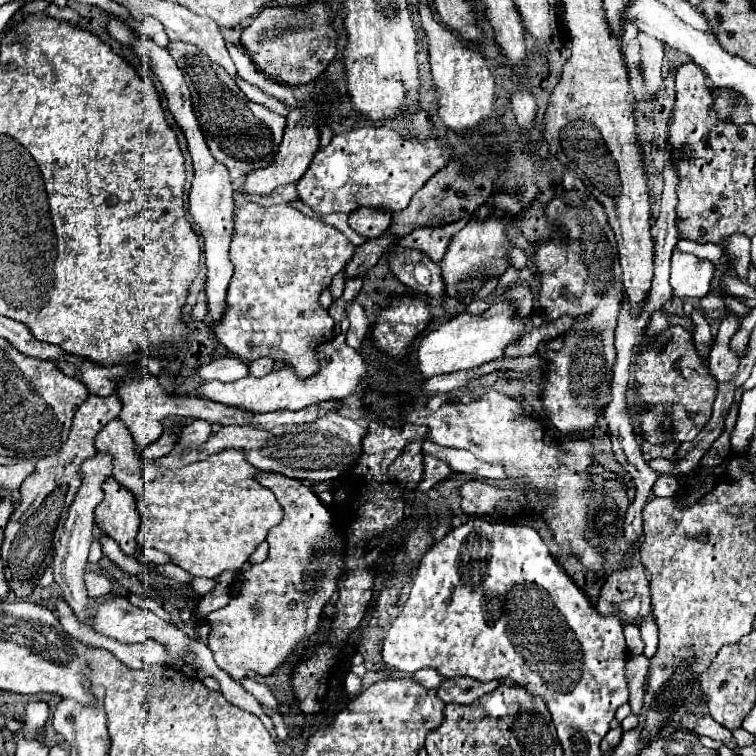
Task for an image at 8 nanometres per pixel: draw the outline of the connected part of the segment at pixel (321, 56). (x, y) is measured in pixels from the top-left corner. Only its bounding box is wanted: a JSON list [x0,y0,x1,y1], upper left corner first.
[242,2,336,84]

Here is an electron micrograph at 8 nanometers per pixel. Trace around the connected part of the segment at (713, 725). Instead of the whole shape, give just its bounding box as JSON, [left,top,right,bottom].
[682,714,736,748]

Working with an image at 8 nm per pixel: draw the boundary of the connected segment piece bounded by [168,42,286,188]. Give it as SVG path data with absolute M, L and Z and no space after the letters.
M170 42L168 52L184 72L184 78L192 92L194 114L200 122L212 156L228 168L230 178L238 188L242 174L262 168L270 164L270 158L274 158L274 150L278 150L278 142L282 142L282 132L286 126L284 116L274 114L248 100L246 94L238 86L234 86L230 76L220 66L214 66L214 62L210 62L194 44Z

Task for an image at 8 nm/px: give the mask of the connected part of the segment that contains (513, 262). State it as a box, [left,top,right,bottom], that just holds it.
[508,248,530,270]

